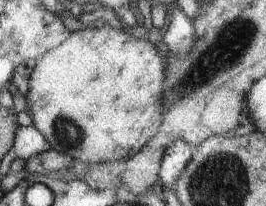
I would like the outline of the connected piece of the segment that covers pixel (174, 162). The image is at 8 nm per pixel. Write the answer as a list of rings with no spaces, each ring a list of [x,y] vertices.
[[[183,139],[167,145],[159,169],[159,176],[163,181],[162,185],[173,189],[174,182],[188,165],[192,156],[192,146]]]

